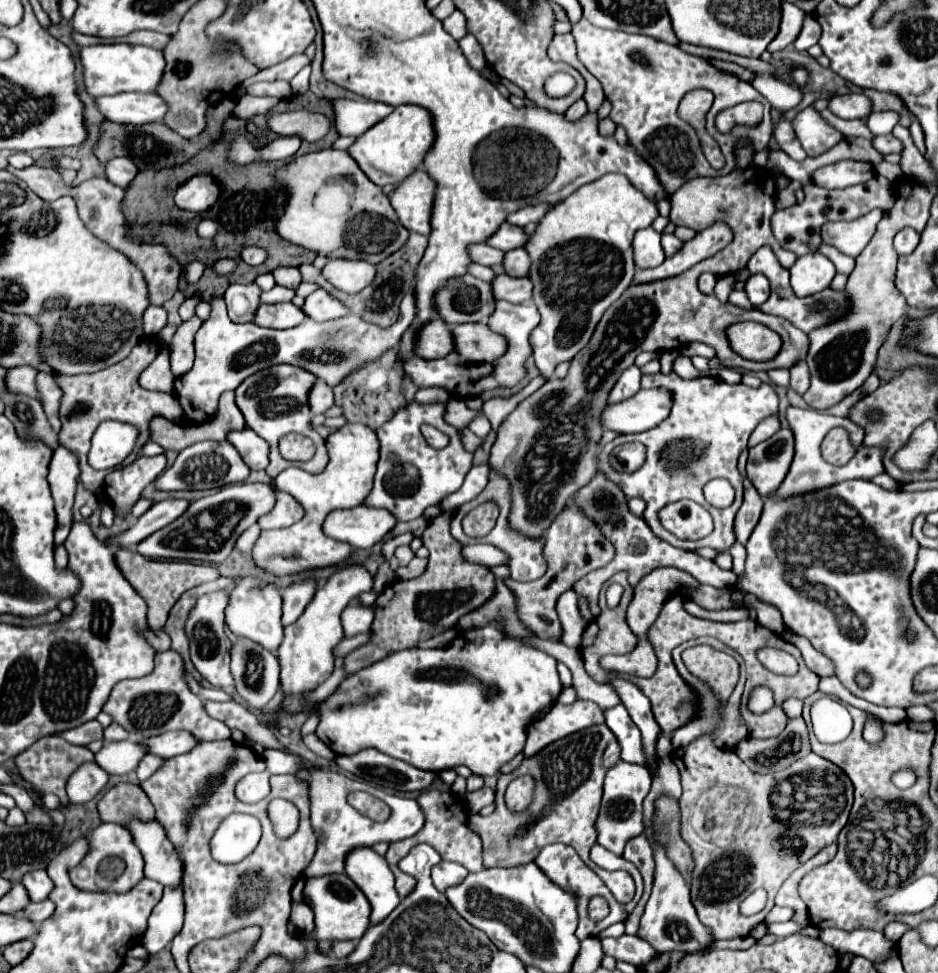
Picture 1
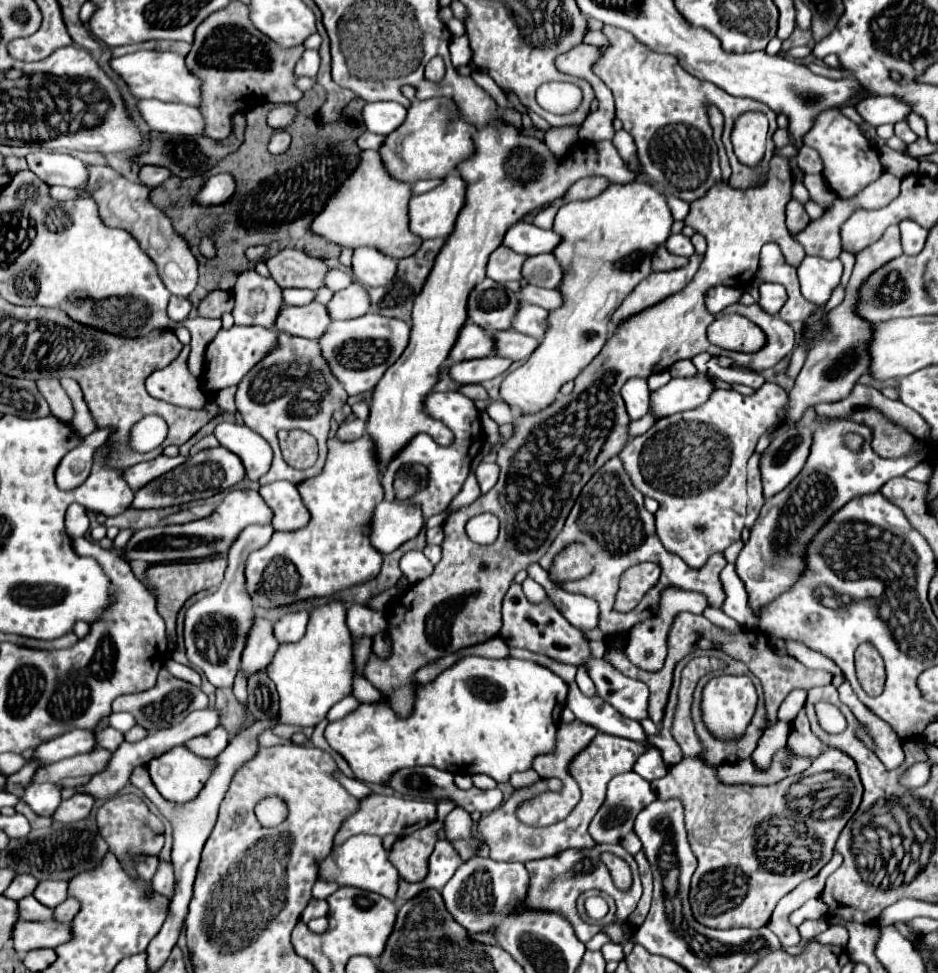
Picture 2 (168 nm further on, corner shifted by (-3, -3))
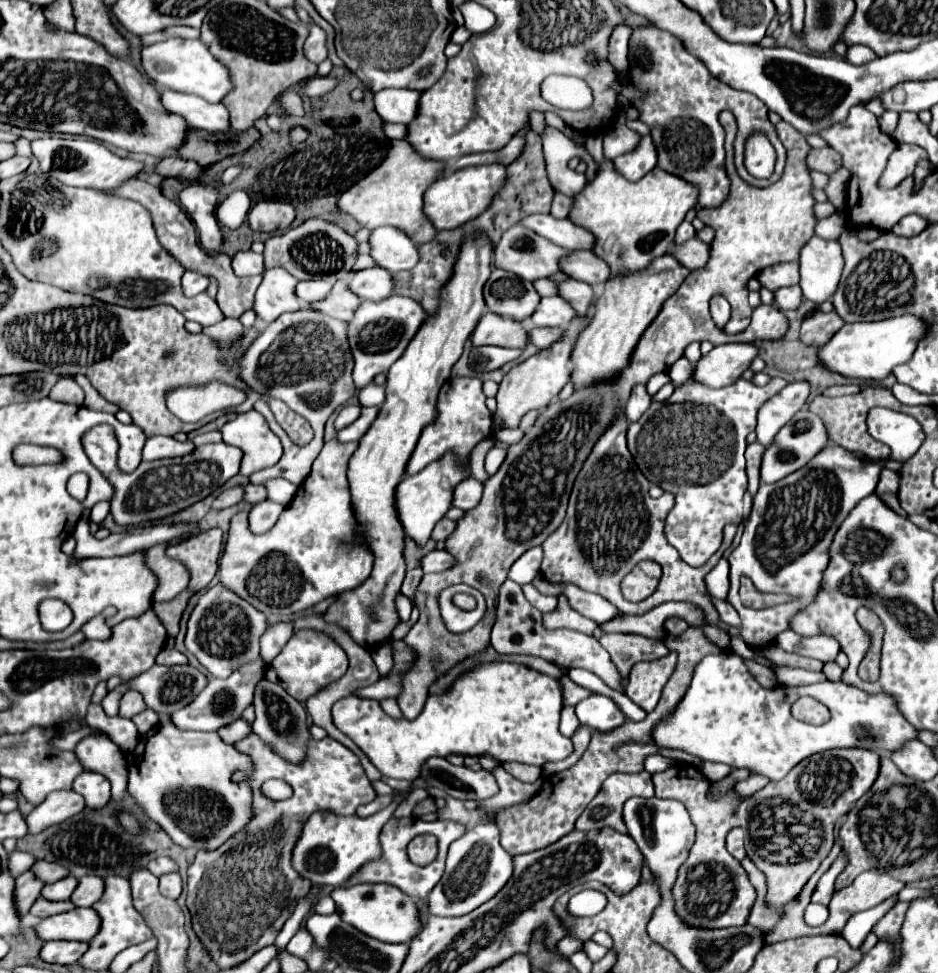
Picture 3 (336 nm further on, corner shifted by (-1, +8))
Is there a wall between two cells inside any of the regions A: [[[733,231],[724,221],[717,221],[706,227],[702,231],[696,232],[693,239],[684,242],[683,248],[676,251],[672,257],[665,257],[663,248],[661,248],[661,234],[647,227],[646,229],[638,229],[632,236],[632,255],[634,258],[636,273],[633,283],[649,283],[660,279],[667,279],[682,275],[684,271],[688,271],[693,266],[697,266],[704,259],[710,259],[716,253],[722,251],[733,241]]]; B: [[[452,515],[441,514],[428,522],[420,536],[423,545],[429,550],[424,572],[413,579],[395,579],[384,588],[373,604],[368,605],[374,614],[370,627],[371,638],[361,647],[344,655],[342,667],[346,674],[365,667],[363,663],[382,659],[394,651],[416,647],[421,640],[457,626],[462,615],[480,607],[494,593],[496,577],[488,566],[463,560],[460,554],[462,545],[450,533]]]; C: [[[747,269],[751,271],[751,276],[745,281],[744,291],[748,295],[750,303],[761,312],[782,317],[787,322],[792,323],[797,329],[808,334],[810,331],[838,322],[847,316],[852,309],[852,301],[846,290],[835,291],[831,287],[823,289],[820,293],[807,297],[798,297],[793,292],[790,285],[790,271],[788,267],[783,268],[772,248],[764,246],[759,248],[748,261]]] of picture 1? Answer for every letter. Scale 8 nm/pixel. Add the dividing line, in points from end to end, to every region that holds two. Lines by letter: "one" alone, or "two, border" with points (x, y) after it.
A: two, border (666, 257), (655, 266), (636, 270)
B: one
C: two, border (752, 274), (762, 274), (769, 283), (767, 298), (755, 307)

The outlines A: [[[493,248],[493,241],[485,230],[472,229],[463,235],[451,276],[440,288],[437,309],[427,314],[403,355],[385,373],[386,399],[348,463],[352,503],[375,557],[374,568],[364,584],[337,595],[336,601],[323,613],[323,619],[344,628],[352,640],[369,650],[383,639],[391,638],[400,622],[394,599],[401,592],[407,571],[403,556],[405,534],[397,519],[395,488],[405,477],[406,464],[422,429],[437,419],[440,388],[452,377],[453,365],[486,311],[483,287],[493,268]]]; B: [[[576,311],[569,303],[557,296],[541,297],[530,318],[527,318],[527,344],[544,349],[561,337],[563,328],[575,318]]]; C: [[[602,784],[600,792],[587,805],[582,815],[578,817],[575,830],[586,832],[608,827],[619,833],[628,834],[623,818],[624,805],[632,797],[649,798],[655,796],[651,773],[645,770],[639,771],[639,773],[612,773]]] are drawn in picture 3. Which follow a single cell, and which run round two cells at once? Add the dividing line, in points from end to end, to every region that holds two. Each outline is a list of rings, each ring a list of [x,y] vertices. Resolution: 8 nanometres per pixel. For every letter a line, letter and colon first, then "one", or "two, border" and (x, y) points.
A: one
B: two, border (529, 326), (559, 326), (562, 328)
C: one

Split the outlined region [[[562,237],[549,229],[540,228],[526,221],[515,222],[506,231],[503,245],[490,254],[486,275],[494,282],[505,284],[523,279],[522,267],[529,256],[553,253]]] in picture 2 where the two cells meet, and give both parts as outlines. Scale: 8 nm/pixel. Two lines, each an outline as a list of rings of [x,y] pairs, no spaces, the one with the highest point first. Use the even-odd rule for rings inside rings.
[[[526,221],[515,222],[506,231],[503,245],[511,247],[511,250],[518,251],[518,254],[537,256],[538,254],[553,253],[562,242],[562,237],[549,229],[540,228],[533,223]]]
[[[498,246],[490,254],[486,275],[494,282],[503,284],[511,280],[520,281],[523,279],[522,267],[528,257],[525,254],[518,254],[518,251],[511,250],[509,246]]]

